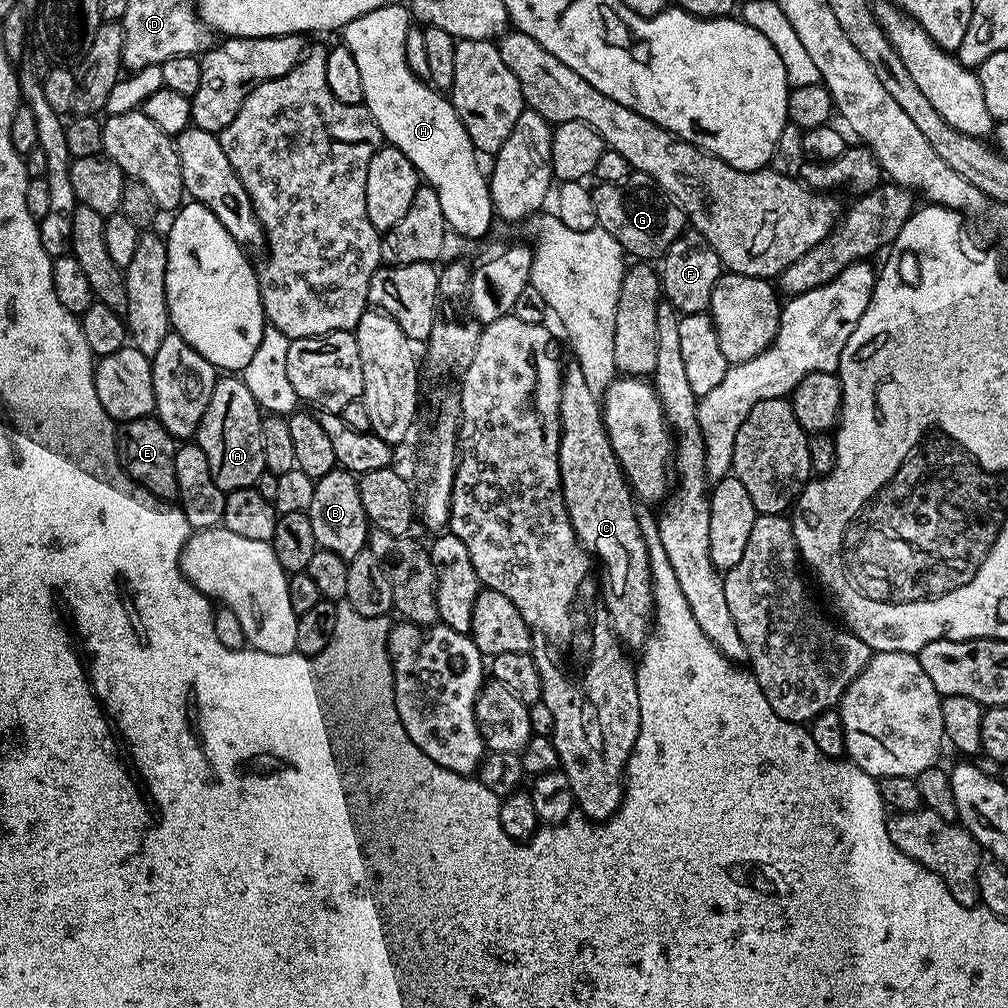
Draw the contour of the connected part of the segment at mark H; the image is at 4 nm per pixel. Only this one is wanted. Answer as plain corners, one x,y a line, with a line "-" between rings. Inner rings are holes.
385,2
378,10
370,10
344,25
342,44
350,50
350,54
354,54
354,62
362,78
363,105
370,110
374,122
378,122
381,137
391,147
402,150
402,154
410,158
410,162
420,173
421,181
438,194
445,225
466,240
476,240
484,237
491,228
492,222
496,220
489,179
486,177
485,169
483,172
476,165
478,159
476,147
474,142
470,142
470,134
466,134
466,126
462,126
451,99
444,97
443,100
440,97
443,95
437,89
419,80
410,70
406,62
406,34
409,27
409,9
405,5
403,8
400,4

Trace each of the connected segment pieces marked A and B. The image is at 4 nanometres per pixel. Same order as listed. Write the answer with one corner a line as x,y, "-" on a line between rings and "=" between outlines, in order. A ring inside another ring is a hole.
224,374
217,379
214,394
210,394
210,406
206,406
206,414
202,414
202,422
198,426
194,443
206,454
206,462
210,462
210,474
214,474
214,482
225,494
239,488
251,488
264,471
264,455
262,454
262,434
260,422
262,409
246,382
236,374
=
337,466
314,486
314,498
307,511
314,530
317,548
334,550
343,560
350,561
368,547
370,525
360,497
360,482
353,473

